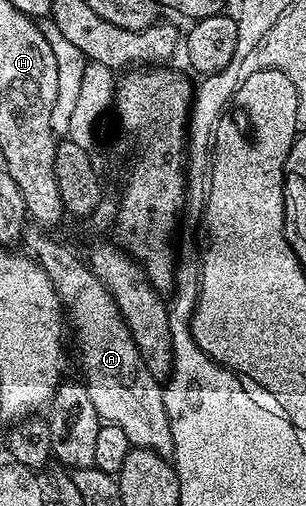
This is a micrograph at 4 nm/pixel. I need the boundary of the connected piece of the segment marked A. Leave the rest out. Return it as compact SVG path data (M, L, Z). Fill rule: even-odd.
M31 224L26 227L22 234L22 245L24 249L36 258L56 294L60 296L62 307L67 313L71 326L77 329L77 338L81 344L81 366L83 368L83 381L88 390L91 404L102 418L104 423L117 426L126 433L130 445L135 448L147 447L156 454L170 457L173 452L173 441L171 440L170 421L167 420L166 405L163 404L163 386L160 379L155 378L143 363L143 358L131 337L130 329L122 320L122 314L110 296L108 288L102 284L93 271L88 267L86 261L81 259L67 246L53 240L42 227Z

